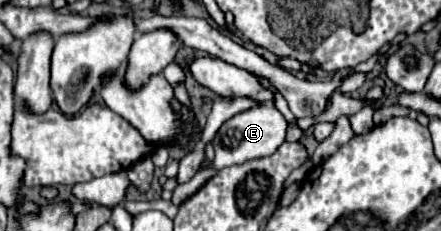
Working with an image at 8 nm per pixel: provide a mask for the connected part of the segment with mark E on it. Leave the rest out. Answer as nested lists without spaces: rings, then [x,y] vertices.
[[[265,103],[261,107],[253,107],[249,111],[243,111],[235,117],[231,117],[229,121],[225,121],[219,129],[219,135],[215,135],[213,139],[213,149],[215,149],[215,159],[213,159],[213,165],[209,167],[203,167],[197,171],[197,175],[187,181],[187,183],[181,183],[175,191],[173,191],[173,203],[175,205],[181,205],[185,199],[189,199],[191,195],[195,195],[213,175],[217,175],[221,169],[225,167],[231,167],[231,165],[241,165],[249,159],[263,159],[263,157],[269,157],[273,155],[279,145],[285,141],[285,133],[287,133],[287,121],[285,117],[277,111],[277,107],[273,103]]]

